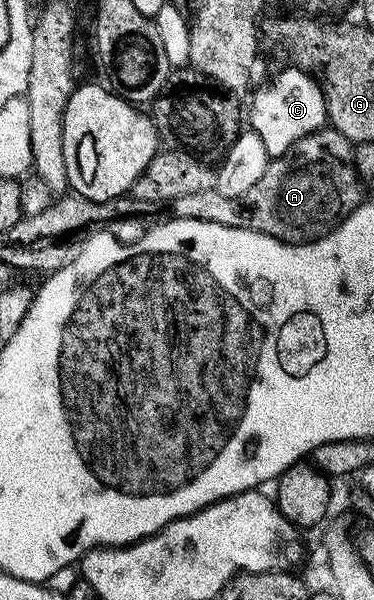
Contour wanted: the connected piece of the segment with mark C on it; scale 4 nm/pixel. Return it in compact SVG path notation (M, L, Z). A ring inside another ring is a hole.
M288 65L285 71L273 77L269 87L258 87L251 92L252 104L246 107L246 123L250 130L262 137L270 157L284 155L302 137L321 130L328 123L324 90L315 75L301 71L295 65Z

